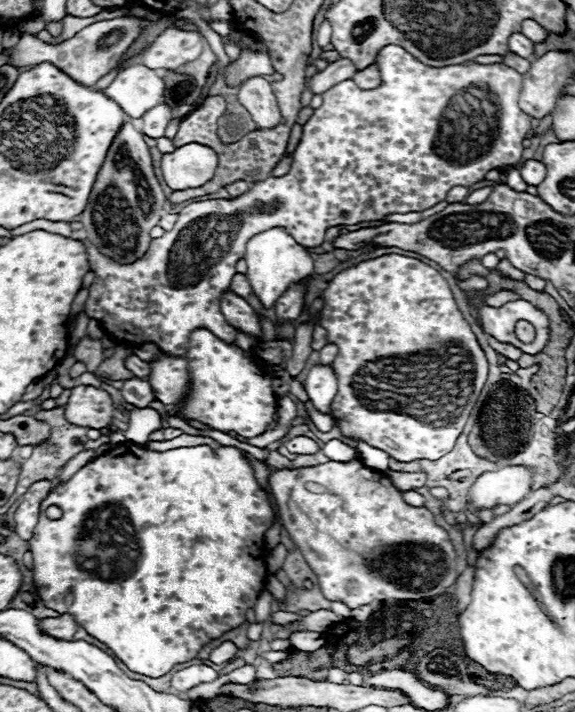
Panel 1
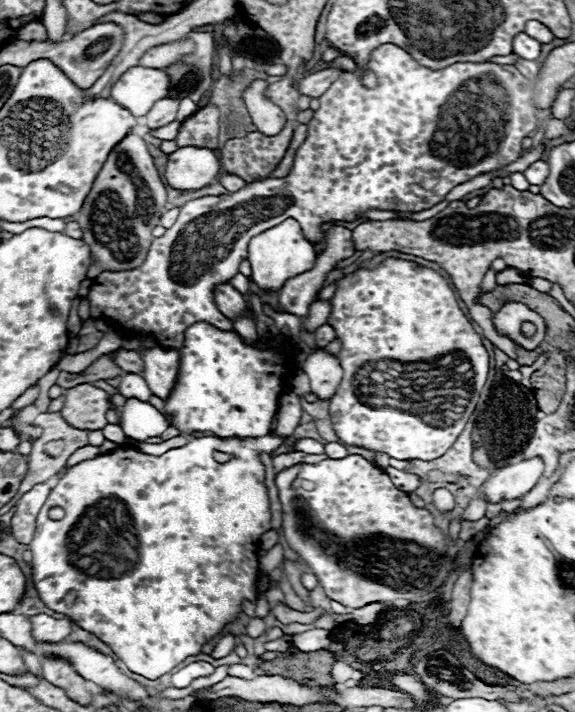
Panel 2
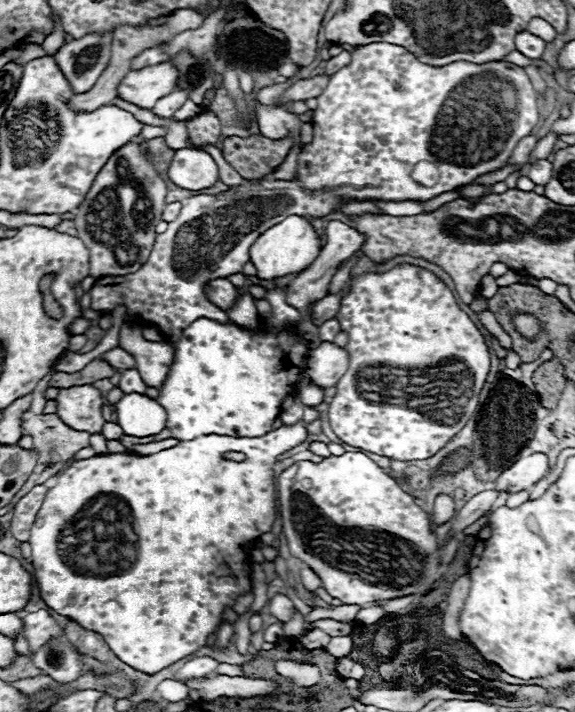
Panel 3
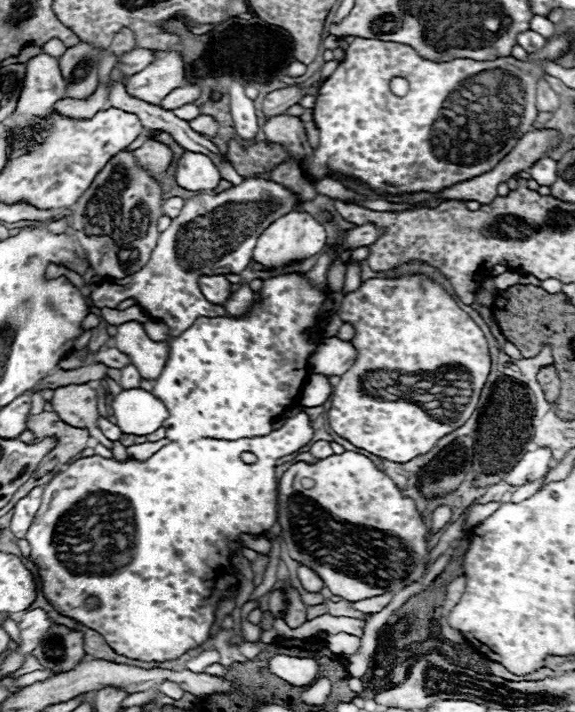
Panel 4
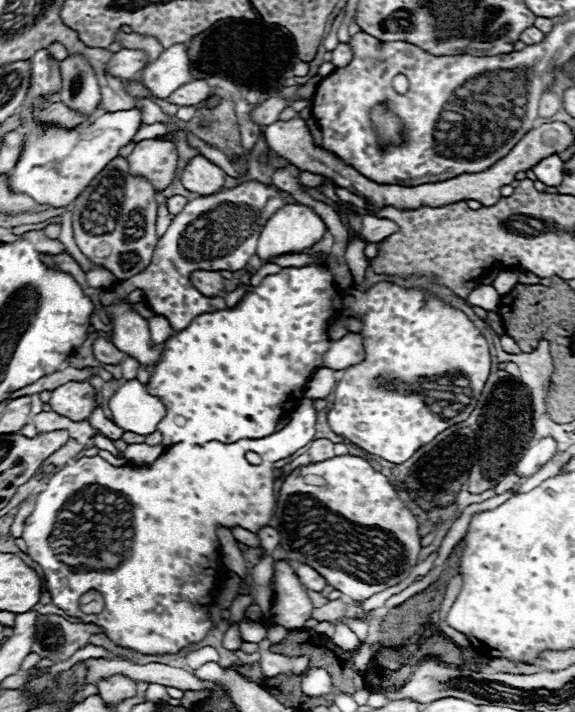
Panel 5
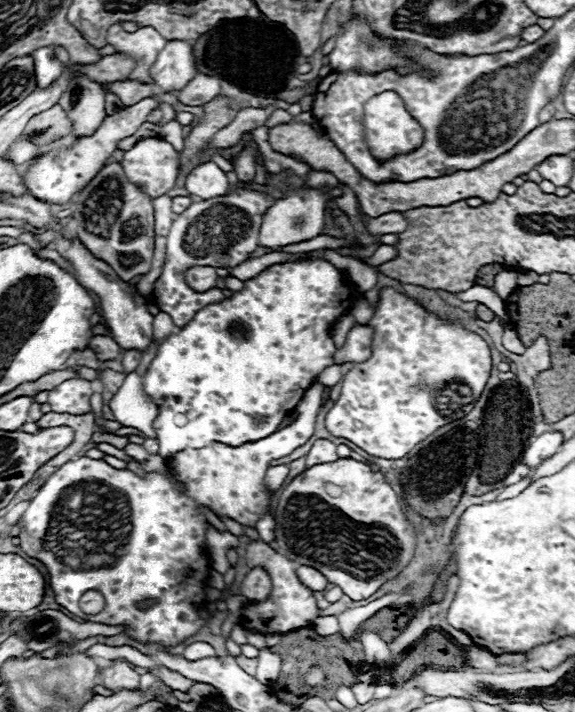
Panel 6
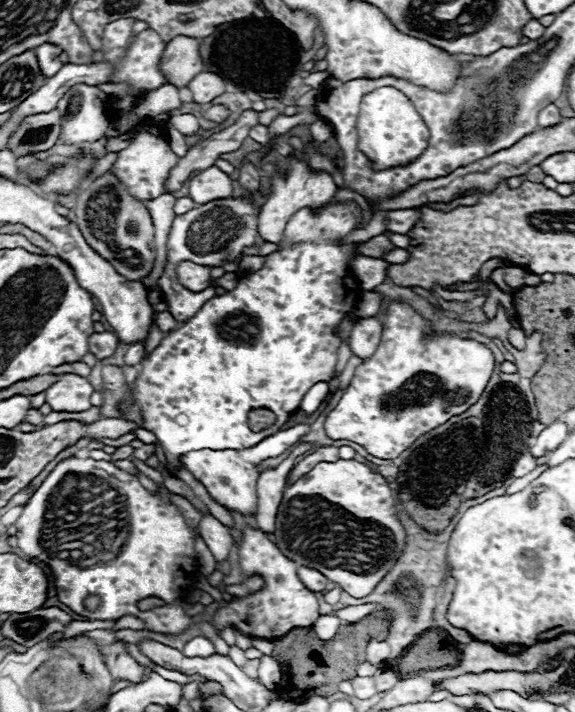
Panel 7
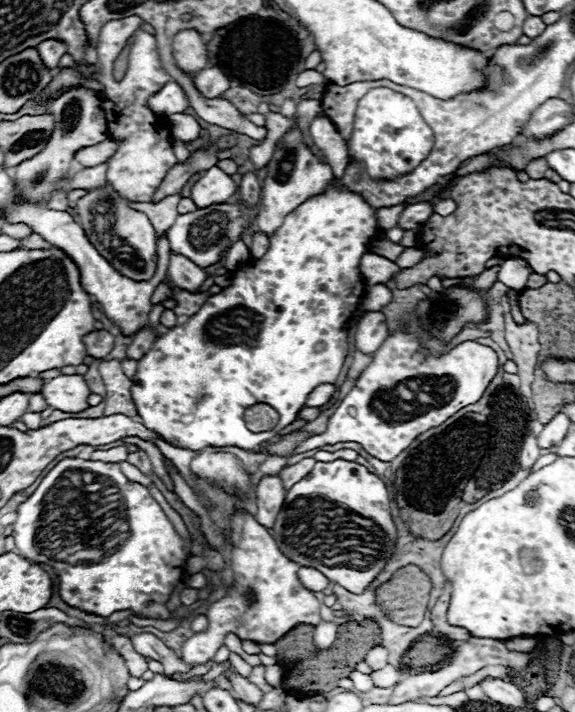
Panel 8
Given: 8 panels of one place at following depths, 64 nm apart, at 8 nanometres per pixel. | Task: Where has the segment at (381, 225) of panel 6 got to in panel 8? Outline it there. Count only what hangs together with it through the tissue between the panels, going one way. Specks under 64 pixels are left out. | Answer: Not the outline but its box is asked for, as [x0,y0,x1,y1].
[396,202,432,230]

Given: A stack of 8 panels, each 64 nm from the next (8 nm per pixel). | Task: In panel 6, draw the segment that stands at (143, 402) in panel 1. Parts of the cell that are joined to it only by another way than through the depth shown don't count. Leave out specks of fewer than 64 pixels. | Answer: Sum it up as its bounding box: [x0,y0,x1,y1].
[122,350,140,374]

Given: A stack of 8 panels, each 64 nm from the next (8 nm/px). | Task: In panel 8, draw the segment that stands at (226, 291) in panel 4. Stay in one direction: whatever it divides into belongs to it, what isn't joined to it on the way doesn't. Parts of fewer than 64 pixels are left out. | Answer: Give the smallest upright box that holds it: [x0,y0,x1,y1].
[168,254,208,292]

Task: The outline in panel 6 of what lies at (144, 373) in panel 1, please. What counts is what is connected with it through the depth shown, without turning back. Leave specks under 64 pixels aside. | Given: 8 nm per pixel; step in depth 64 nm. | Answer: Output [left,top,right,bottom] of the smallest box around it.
[90,336,120,360]

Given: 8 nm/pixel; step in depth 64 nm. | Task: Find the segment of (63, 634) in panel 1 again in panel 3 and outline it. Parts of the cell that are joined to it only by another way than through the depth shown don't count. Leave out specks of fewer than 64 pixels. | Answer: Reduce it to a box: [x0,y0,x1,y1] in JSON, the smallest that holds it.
[22,610,64,650]

